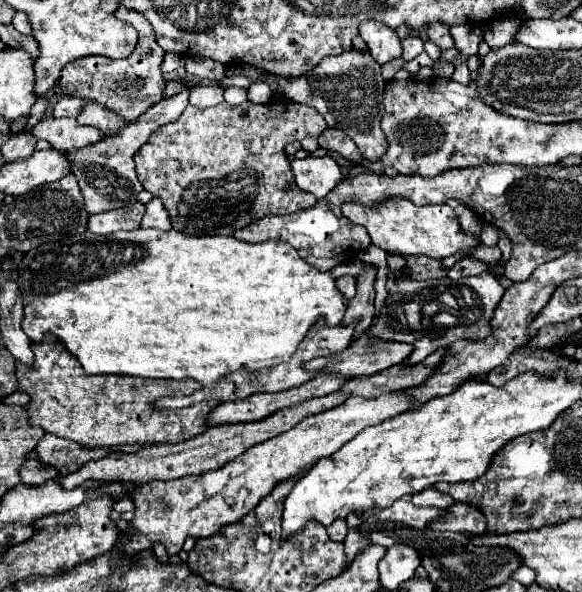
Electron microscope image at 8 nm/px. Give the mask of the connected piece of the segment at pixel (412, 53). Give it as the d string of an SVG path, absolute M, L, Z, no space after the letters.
M408 35L406 39L402 39L402 45L404 45L404 53L402 53L404 61L412 61L414 57L418 57L424 51L424 43L416 35Z

